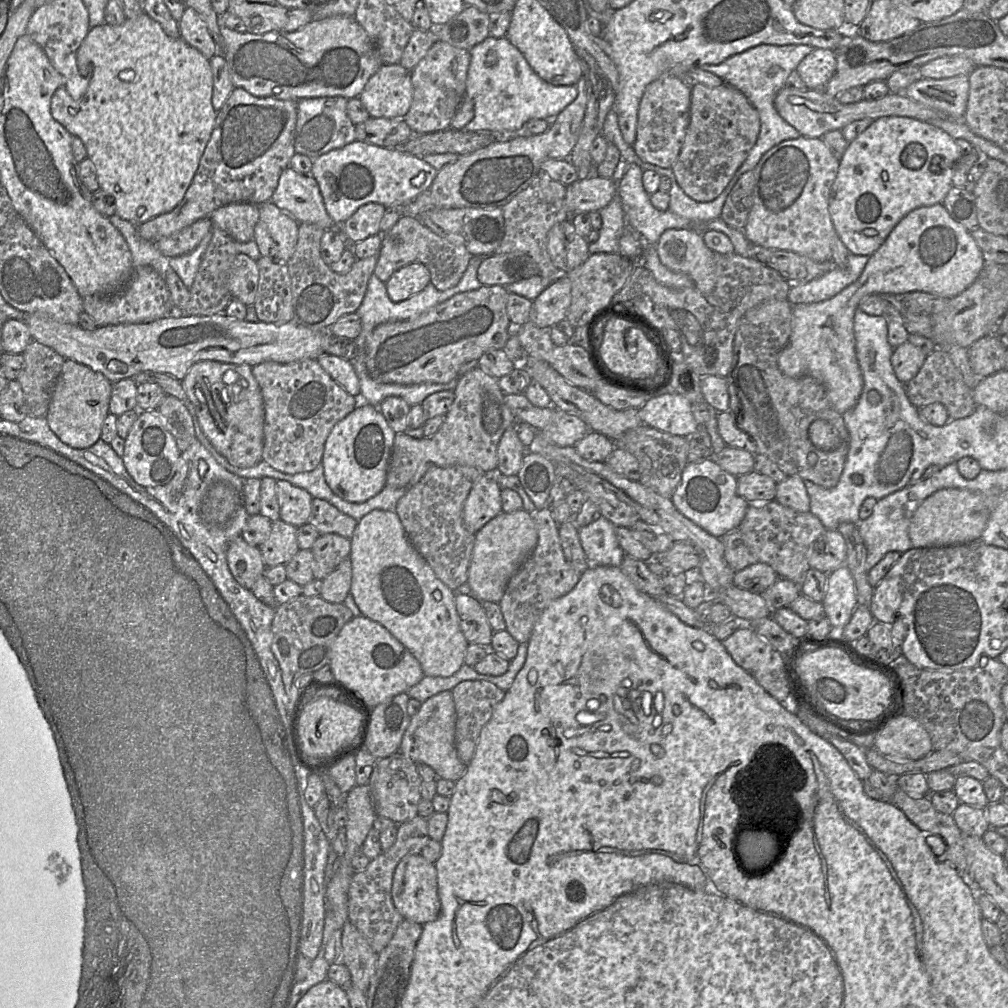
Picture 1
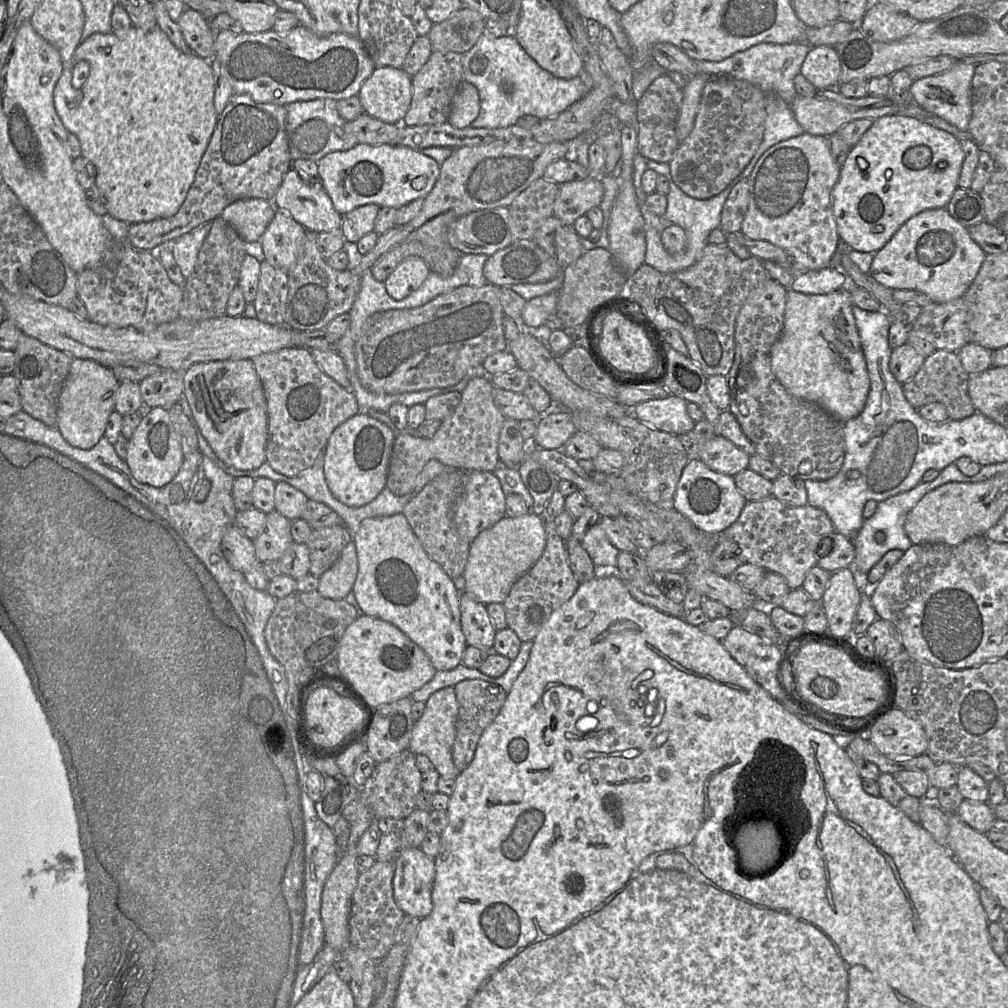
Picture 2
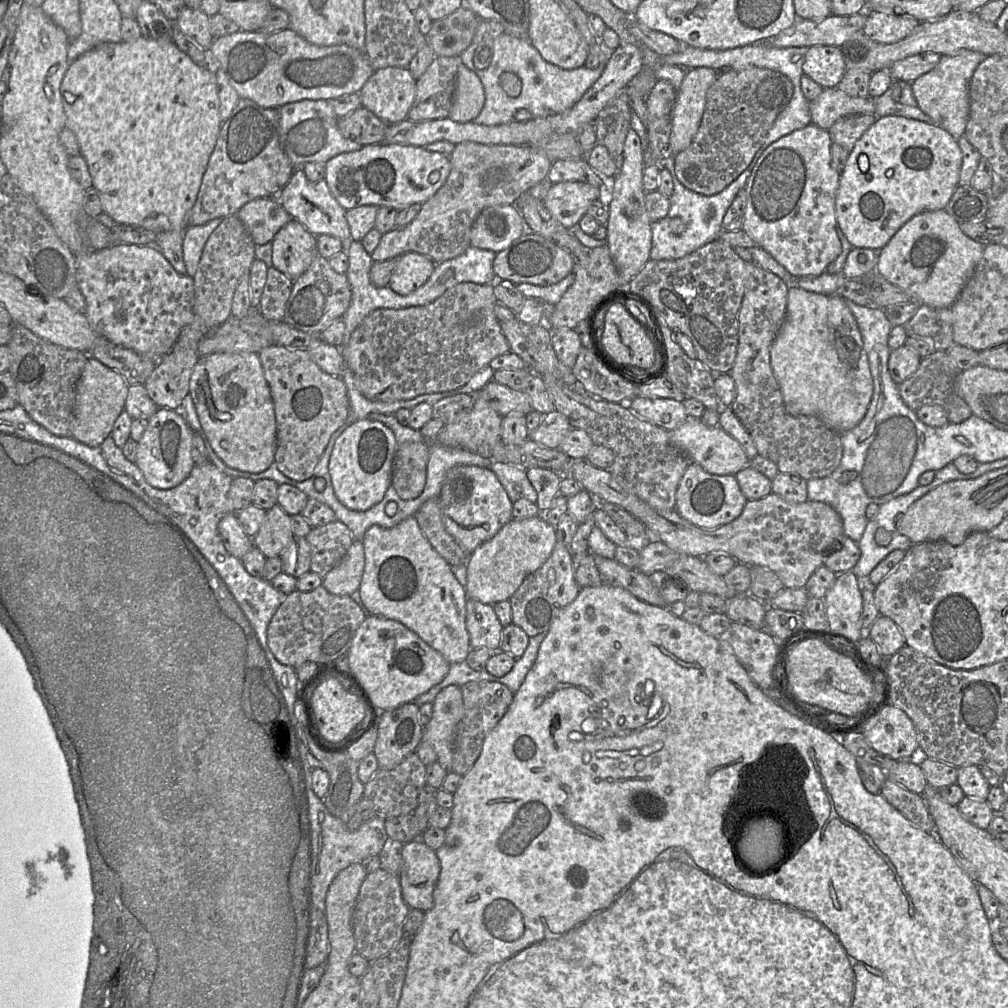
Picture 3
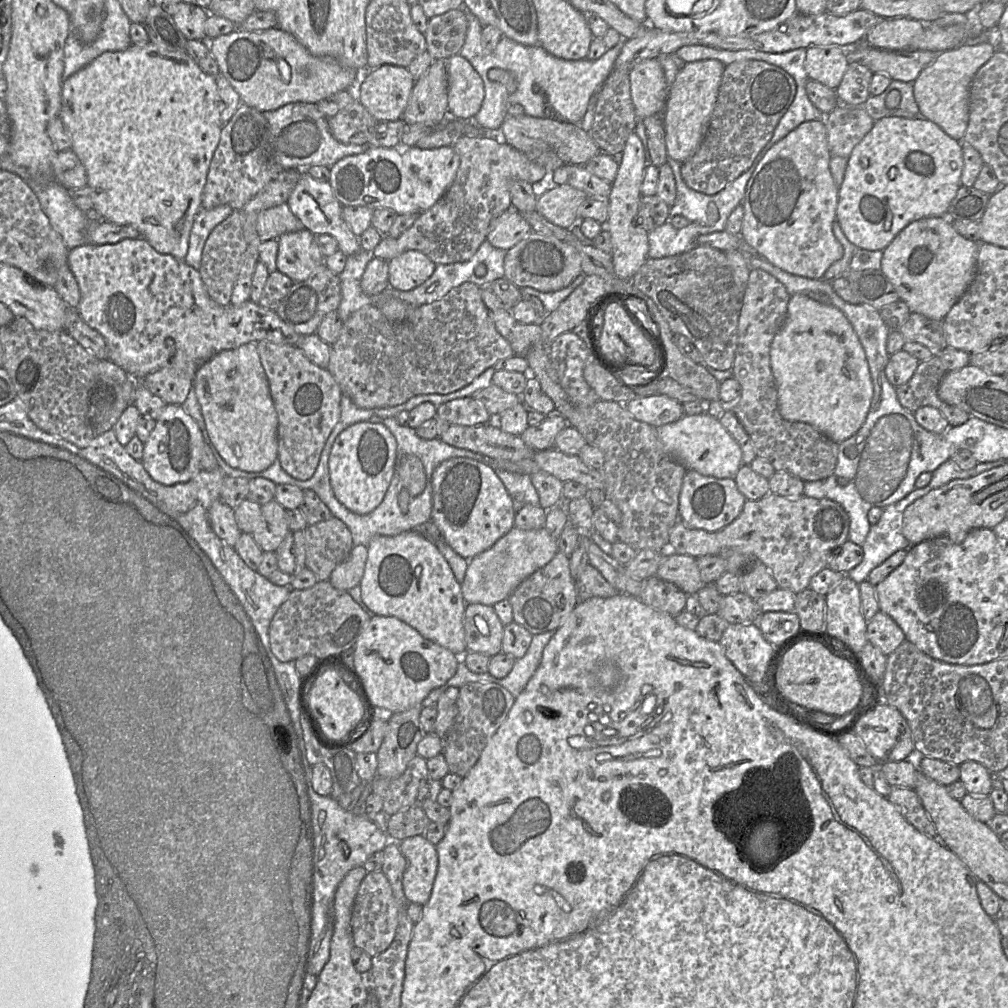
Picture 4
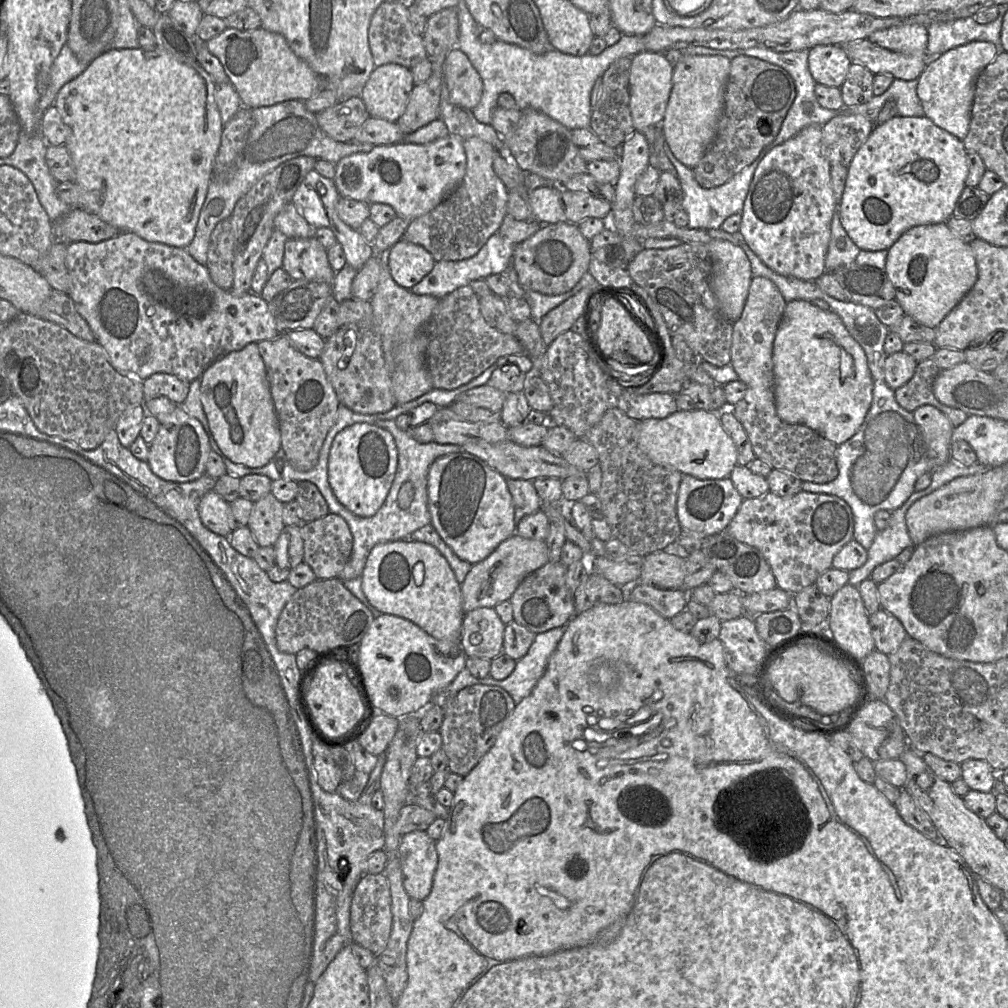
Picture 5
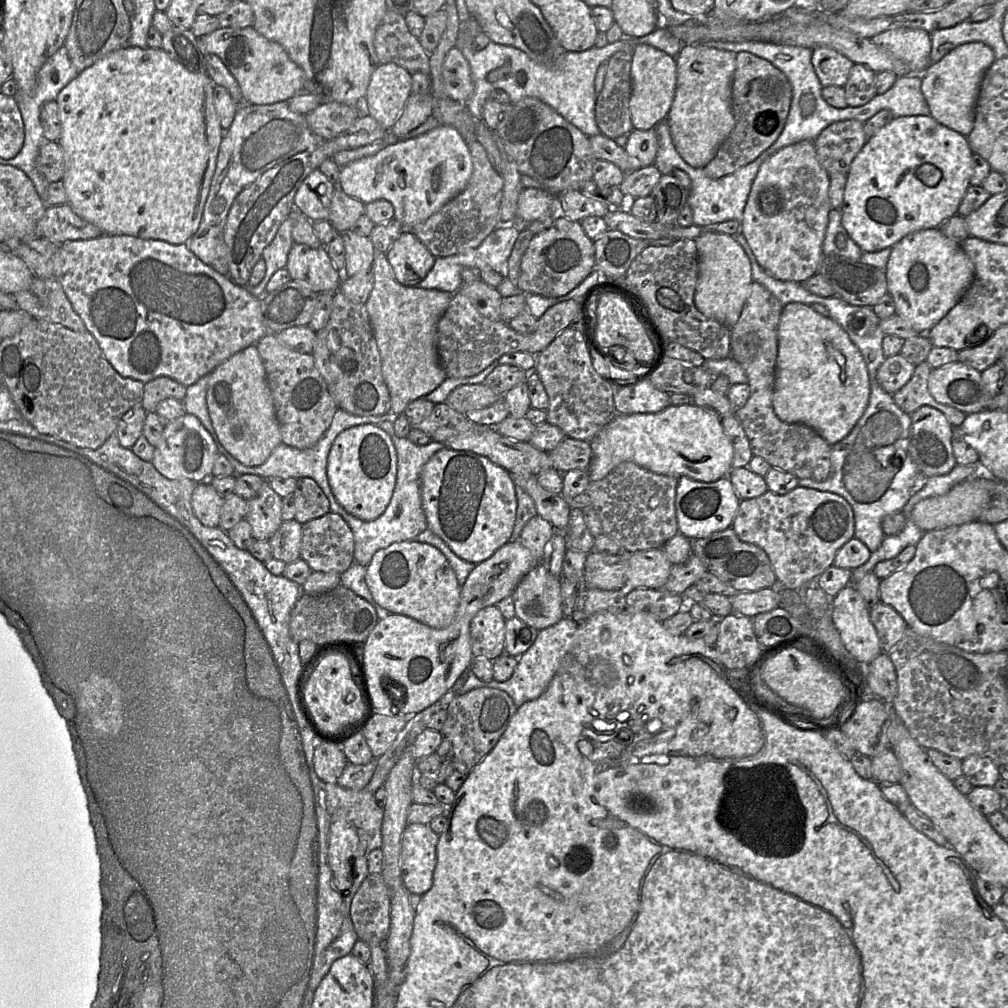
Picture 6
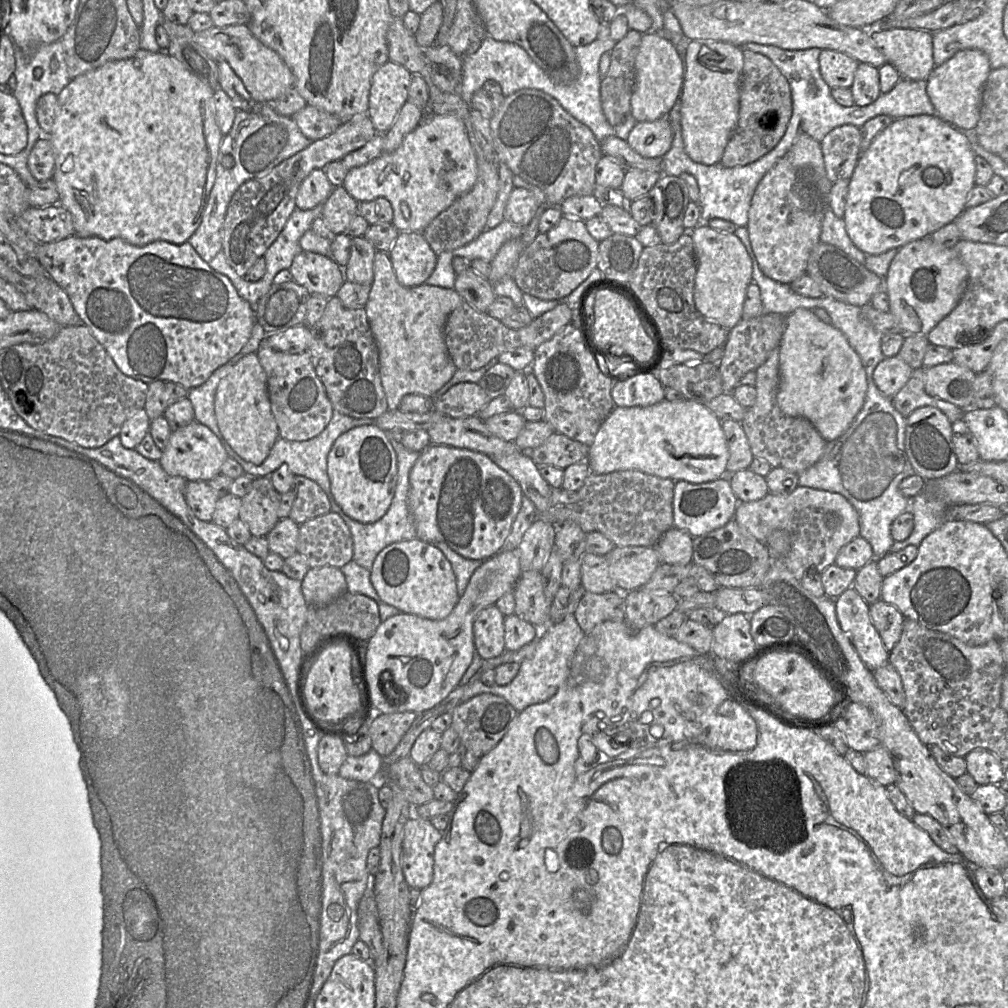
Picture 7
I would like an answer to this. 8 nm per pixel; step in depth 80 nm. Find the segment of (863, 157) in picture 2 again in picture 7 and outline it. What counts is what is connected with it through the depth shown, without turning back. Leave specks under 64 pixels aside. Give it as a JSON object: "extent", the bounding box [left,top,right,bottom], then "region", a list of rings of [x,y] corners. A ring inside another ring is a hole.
{"extent":[844,115,975,255],"region":[[[914,115],[894,119],[861,153],[849,179],[844,223],[851,241],[867,255],[930,236],[955,221],[966,209],[966,201],[975,184],[975,156],[966,135],[937,115]]]}

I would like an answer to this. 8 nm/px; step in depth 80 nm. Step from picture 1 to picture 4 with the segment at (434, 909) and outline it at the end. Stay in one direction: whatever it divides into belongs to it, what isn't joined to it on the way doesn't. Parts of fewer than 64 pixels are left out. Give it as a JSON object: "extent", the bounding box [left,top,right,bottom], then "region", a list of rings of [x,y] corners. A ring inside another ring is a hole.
{"extent":[399,835,438,905],"region":[[[415,835],[399,842],[406,859],[403,875],[404,894],[409,903],[425,905],[430,899],[438,869],[435,845],[424,835]]]}

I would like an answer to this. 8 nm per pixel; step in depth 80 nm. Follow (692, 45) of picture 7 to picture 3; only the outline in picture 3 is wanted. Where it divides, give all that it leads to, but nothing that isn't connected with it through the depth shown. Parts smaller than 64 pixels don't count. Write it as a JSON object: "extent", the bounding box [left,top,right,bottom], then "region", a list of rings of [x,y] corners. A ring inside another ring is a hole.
{"extent":[671,67,717,155],"region":[[[707,67],[686,69],[671,114],[671,154],[676,155],[692,143],[705,109],[707,90],[717,74]]]}

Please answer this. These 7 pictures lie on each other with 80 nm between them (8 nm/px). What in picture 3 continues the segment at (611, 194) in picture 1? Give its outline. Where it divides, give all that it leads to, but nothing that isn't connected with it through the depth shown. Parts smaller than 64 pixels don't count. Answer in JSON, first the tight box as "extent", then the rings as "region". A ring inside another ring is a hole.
{"extent":[543,182,605,231],"region":[[[561,182],[550,187],[543,204],[555,220],[571,231],[589,206],[605,197],[605,192],[584,182]]]}

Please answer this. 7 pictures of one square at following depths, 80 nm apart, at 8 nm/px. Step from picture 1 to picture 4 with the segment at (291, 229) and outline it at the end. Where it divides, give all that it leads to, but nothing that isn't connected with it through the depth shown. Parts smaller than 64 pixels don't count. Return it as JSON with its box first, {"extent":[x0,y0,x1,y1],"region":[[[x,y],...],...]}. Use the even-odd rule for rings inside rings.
{"extent":[277,228,325,283],"region":[[[303,228],[278,239],[277,270],[294,283],[310,278],[325,263],[316,235]]]}

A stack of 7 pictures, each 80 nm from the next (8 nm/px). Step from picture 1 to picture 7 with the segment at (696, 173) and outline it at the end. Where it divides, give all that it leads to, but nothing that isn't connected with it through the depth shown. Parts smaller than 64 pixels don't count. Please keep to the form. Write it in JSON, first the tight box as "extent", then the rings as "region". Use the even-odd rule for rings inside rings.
{"extent":[720,51,792,168],"region":[[[743,51],[737,127],[727,143],[720,164],[727,168],[755,162],[770,152],[784,136],[792,116],[792,97],[787,79],[766,56]]]}

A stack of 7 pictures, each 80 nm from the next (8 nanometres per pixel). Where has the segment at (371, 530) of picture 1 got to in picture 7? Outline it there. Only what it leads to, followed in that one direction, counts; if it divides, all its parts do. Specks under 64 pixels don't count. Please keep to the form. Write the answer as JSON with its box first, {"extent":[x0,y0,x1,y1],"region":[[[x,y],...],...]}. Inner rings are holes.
{"extent":[370,537,459,620],"region":[[[417,537],[393,543],[381,550],[370,569],[370,580],[383,602],[401,613],[430,620],[445,619],[459,600],[450,562],[434,544]]]}

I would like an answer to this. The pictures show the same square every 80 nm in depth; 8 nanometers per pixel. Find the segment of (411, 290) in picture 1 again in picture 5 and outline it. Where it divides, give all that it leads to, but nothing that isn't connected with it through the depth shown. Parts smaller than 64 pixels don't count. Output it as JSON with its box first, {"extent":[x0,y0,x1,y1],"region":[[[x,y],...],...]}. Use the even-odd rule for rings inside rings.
{"extent":[385,239,436,290],"region":[[[400,239],[386,253],[385,262],[394,281],[410,290],[431,272],[436,261],[422,246]]]}

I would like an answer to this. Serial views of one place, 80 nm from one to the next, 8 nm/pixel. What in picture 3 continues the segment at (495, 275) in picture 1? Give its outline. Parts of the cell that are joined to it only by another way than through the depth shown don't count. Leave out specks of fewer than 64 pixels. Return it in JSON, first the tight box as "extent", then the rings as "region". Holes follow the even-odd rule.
{"extent":[492,231,575,286],"region":[[[527,231],[508,248],[496,254],[492,269],[496,281],[507,280],[515,285],[527,283],[550,286],[571,274],[575,262],[575,258],[569,251],[557,246],[552,240]]]}

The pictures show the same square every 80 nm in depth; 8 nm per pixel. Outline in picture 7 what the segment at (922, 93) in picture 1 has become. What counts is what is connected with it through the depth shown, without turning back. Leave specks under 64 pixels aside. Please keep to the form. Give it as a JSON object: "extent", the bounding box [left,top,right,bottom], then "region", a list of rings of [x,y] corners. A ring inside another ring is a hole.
{"extent":[926,49,991,129],"region":[[[976,49],[961,50],[935,67],[926,80],[926,91],[937,116],[957,129],[974,129],[980,117],[982,95],[991,70],[988,56]]]}

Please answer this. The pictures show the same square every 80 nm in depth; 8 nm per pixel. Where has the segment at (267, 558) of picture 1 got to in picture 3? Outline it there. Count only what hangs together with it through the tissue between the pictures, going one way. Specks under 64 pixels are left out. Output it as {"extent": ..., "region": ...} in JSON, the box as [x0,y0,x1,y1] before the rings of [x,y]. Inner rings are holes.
{"extent":[252,504,293,558],"region":[[[276,504],[266,511],[261,527],[252,541],[266,558],[270,558],[279,557],[293,538],[291,516]]]}

